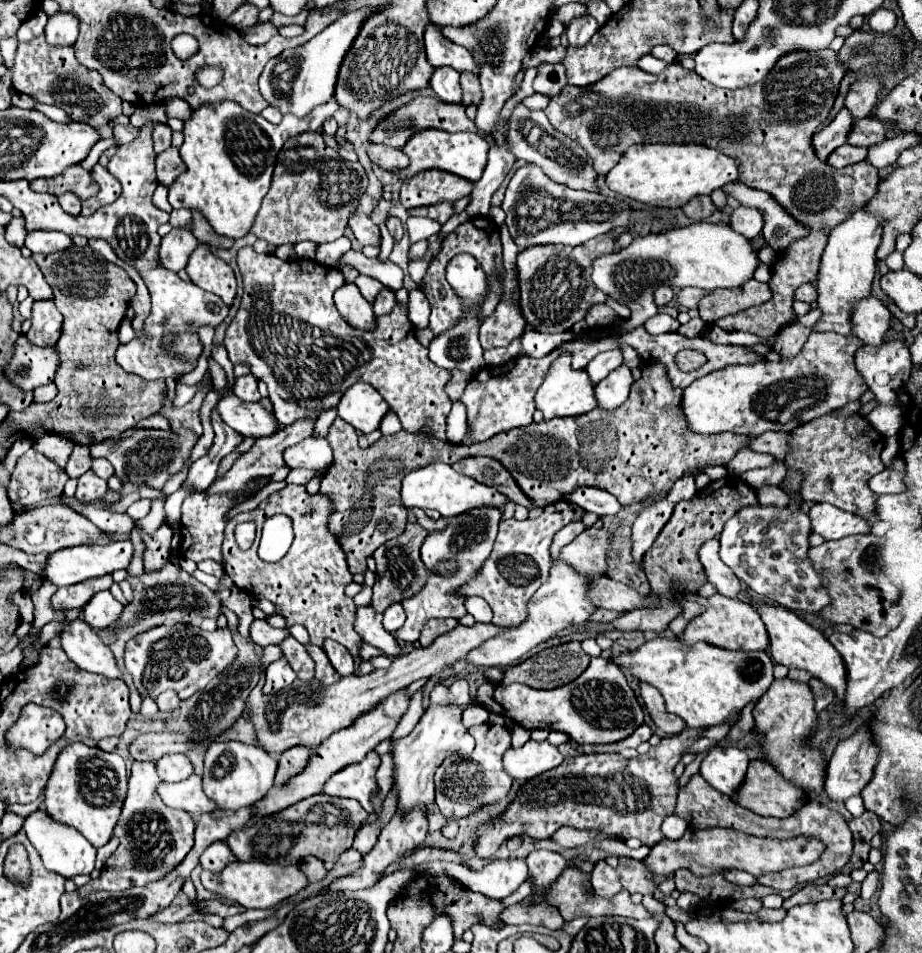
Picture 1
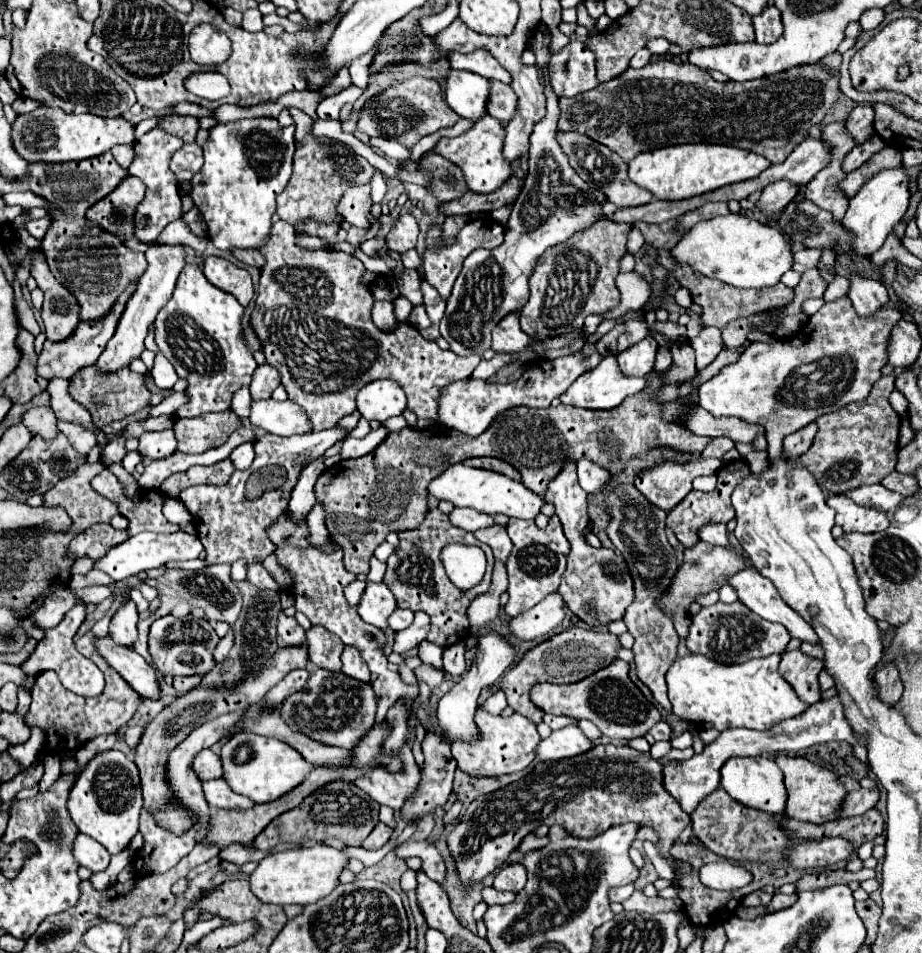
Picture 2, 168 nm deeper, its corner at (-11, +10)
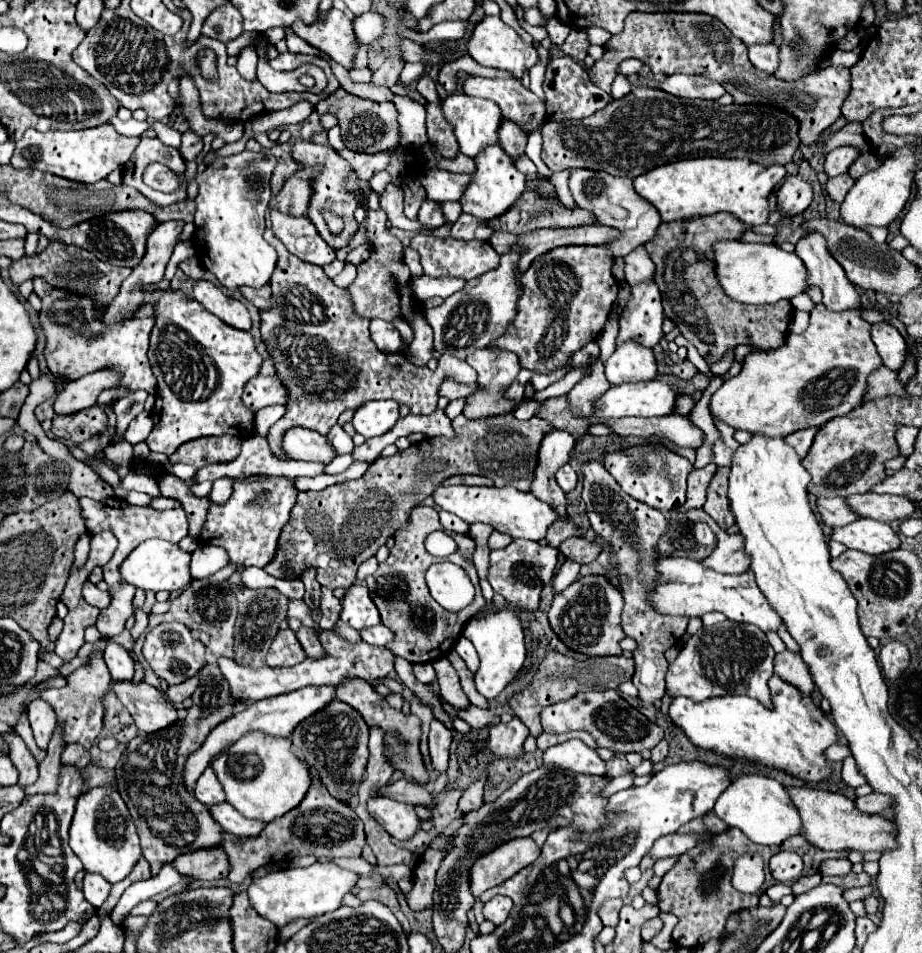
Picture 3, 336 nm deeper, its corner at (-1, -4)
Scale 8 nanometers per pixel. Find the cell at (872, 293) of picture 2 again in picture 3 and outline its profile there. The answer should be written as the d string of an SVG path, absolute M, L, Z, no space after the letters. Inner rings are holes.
M807 234L797 242L795 254L803 260L809 284L823 292L823 304L833 312L863 308L861 294L849 282L843 268L833 260L821 234Z

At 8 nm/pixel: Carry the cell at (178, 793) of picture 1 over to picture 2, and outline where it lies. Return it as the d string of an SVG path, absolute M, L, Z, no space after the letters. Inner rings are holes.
M223 778L213 780L213 782L203 782L203 792L205 792L205 798L207 798L211 808L249 810L249 808L255 806L253 800L249 800L249 798L245 798L241 794L235 794Z

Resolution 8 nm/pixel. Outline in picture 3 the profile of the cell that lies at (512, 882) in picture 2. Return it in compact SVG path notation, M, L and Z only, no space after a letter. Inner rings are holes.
M493 896L493 900L489 900L483 908L483 916L493 924L503 924L511 912L511 906L513 904L507 896Z

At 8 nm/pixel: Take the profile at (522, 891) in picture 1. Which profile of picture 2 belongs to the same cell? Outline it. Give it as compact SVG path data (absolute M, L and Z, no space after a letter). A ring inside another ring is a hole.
M483 888L483 902L487 906L493 906L493 904L509 904L513 898L515 898L515 894L503 894L503 892L497 892L495 888Z

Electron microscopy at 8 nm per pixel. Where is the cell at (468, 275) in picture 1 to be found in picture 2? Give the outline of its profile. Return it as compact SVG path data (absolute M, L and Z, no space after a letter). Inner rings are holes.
M547 84L547 114L535 124L529 136L529 174L525 186L515 200L509 224L505 228L505 242L495 250L475 250L467 256L459 278L447 298L447 310L441 318L441 336L459 356L481 354L491 348L491 330L507 314L521 310L529 298L529 278L541 258L543 250L561 244L577 230L597 222L601 206L607 200L603 192L593 190L569 166L567 154L557 146L557 96Z

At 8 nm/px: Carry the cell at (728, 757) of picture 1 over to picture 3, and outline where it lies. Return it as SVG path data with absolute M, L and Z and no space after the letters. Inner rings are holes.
M761 774L739 776L729 784L729 788L717 798L713 812L729 826L743 830L753 842L763 846L781 844L785 838L799 834L801 820L787 796L787 790L773 778Z

